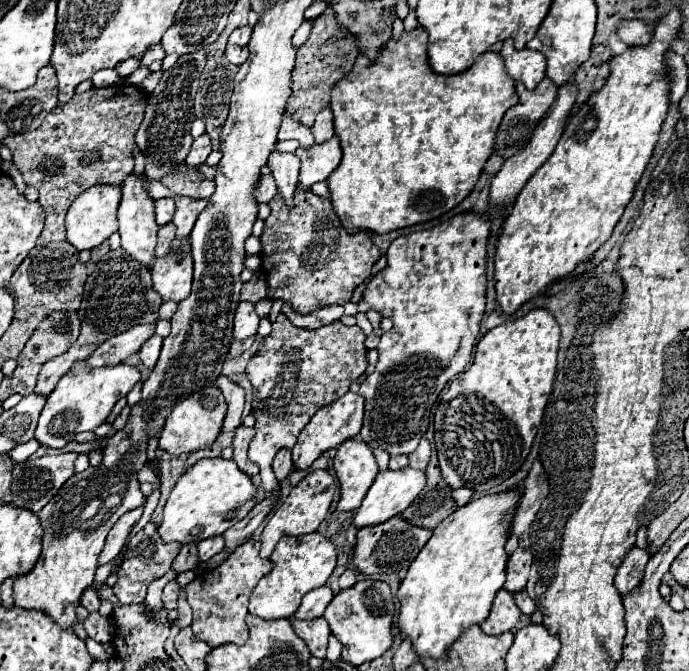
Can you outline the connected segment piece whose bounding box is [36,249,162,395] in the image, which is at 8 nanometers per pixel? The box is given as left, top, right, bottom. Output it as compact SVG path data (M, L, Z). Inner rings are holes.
M122 249L108 251L104 259L96 265L94 273L90 273L90 277L86 279L84 297L78 309L82 327L76 343L64 355L54 357L42 365L36 393L48 395L62 375L66 375L76 363L84 361L100 343L104 343L112 335L118 335L120 331L126 331L128 327L134 327L138 323L156 323L160 305L160 295L152 291L150 269L142 269L134 259L130 259L130 255L122 253Z

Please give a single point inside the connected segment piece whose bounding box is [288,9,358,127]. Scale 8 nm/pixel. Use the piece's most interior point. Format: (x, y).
(329, 52)

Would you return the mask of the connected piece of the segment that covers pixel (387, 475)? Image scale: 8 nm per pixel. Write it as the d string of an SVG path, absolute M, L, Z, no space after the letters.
M384 471L378 473L376 481L368 489L362 505L356 509L354 525L356 529L374 527L386 523L388 519L400 515L424 489L424 471Z

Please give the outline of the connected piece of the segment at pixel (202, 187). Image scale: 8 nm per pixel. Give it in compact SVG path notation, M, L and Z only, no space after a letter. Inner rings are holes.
M184 163L162 179L162 185L168 187L174 195L190 199L208 199L214 193L214 181L202 179L198 169L190 169Z

